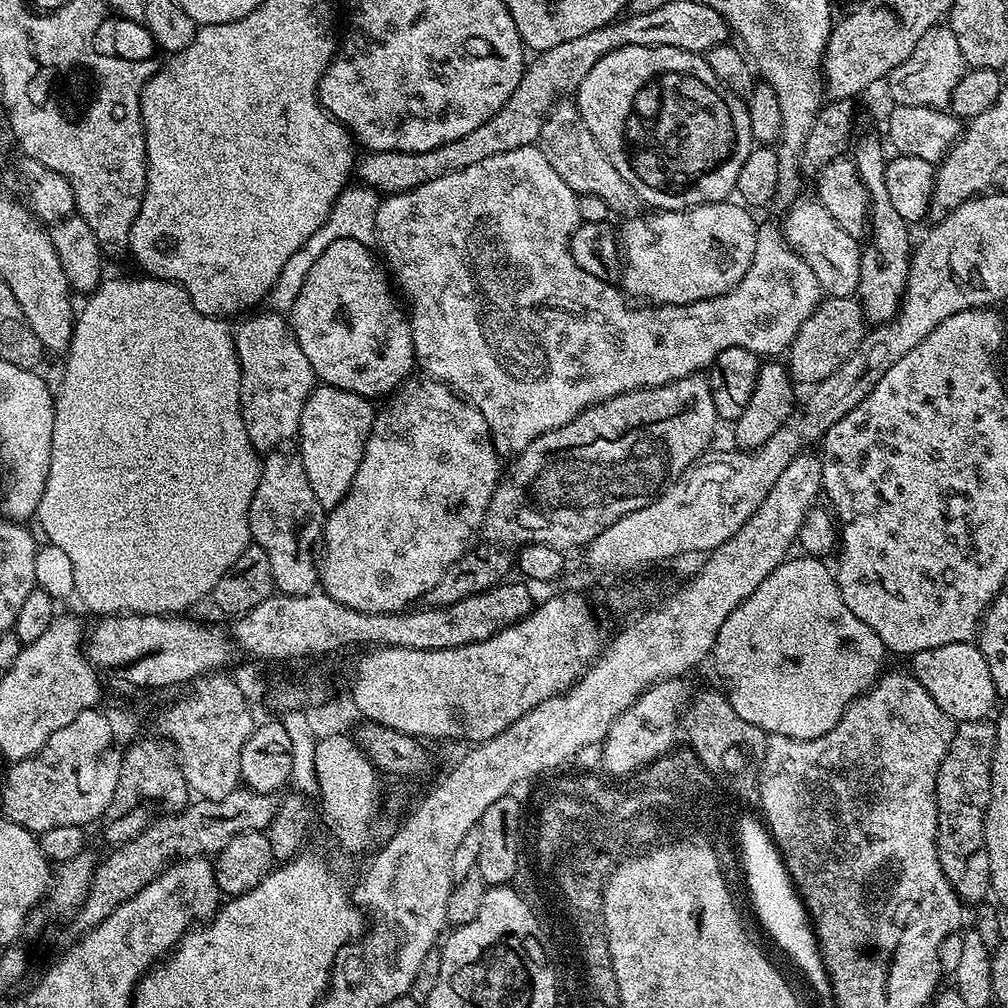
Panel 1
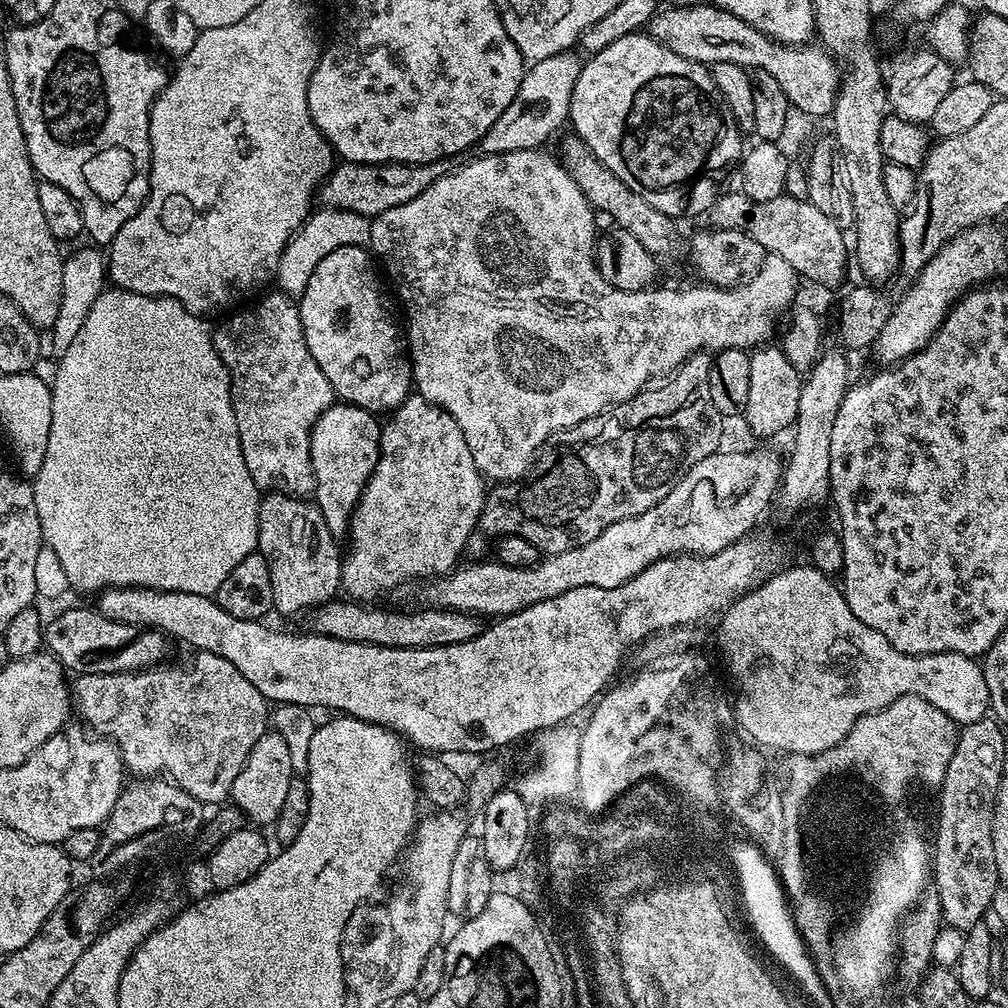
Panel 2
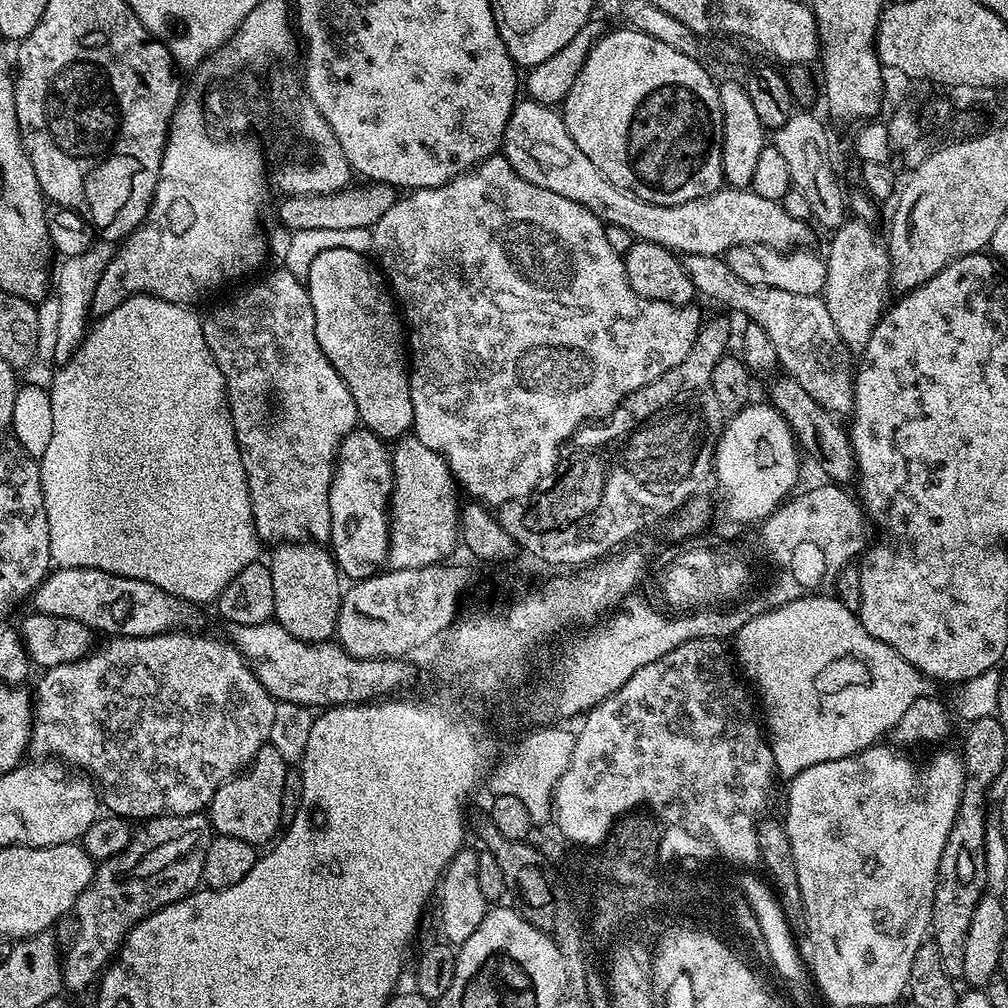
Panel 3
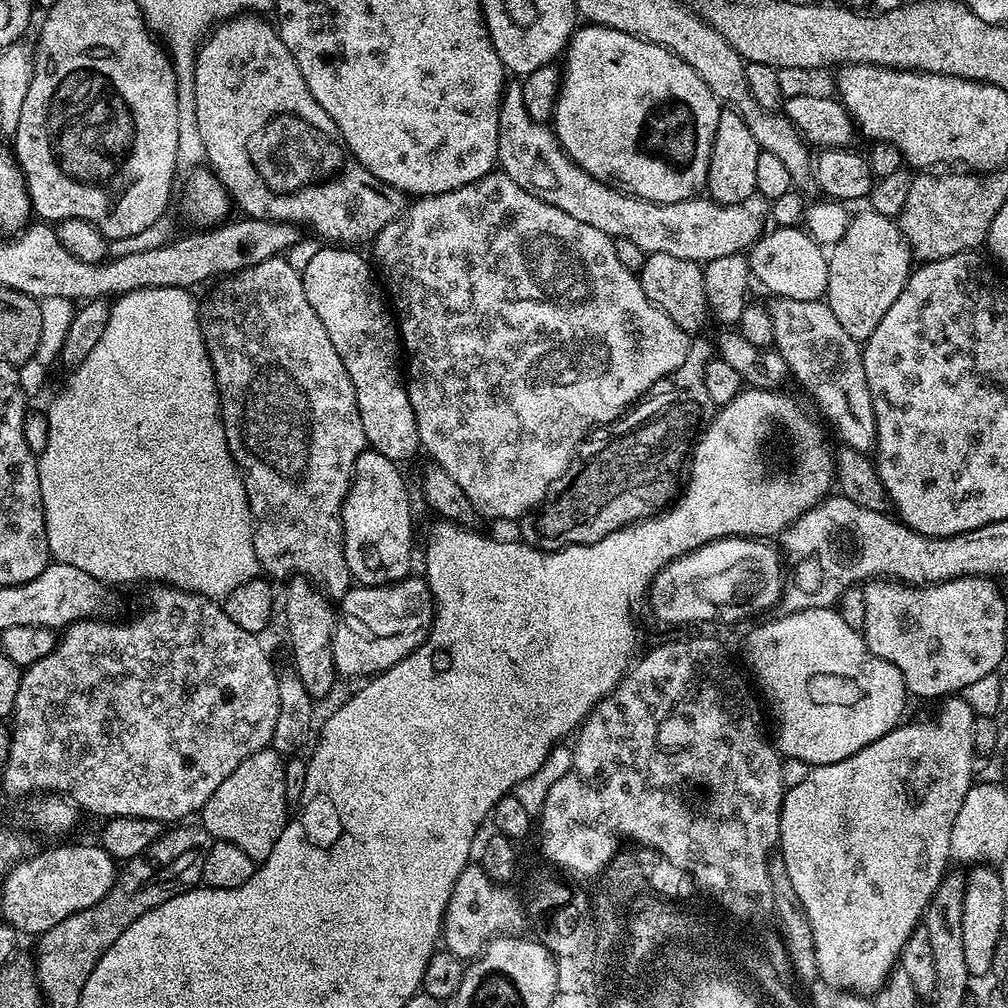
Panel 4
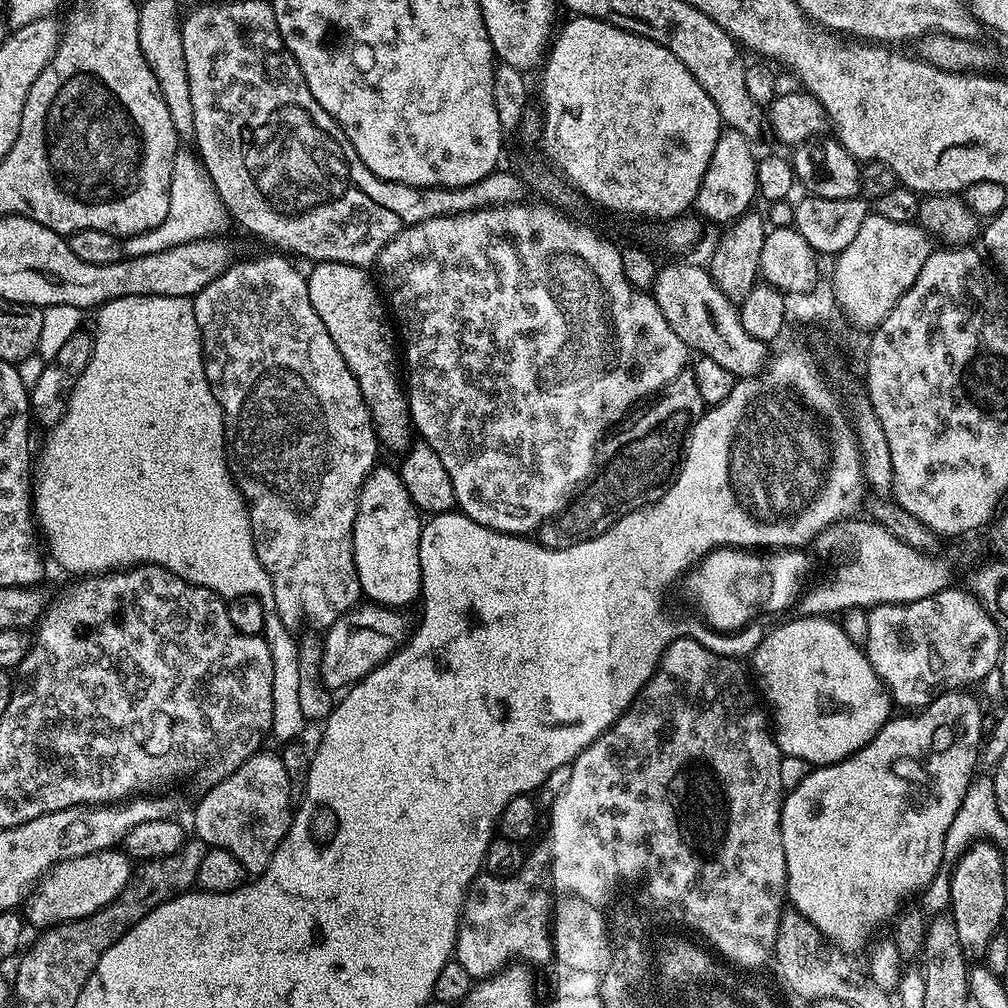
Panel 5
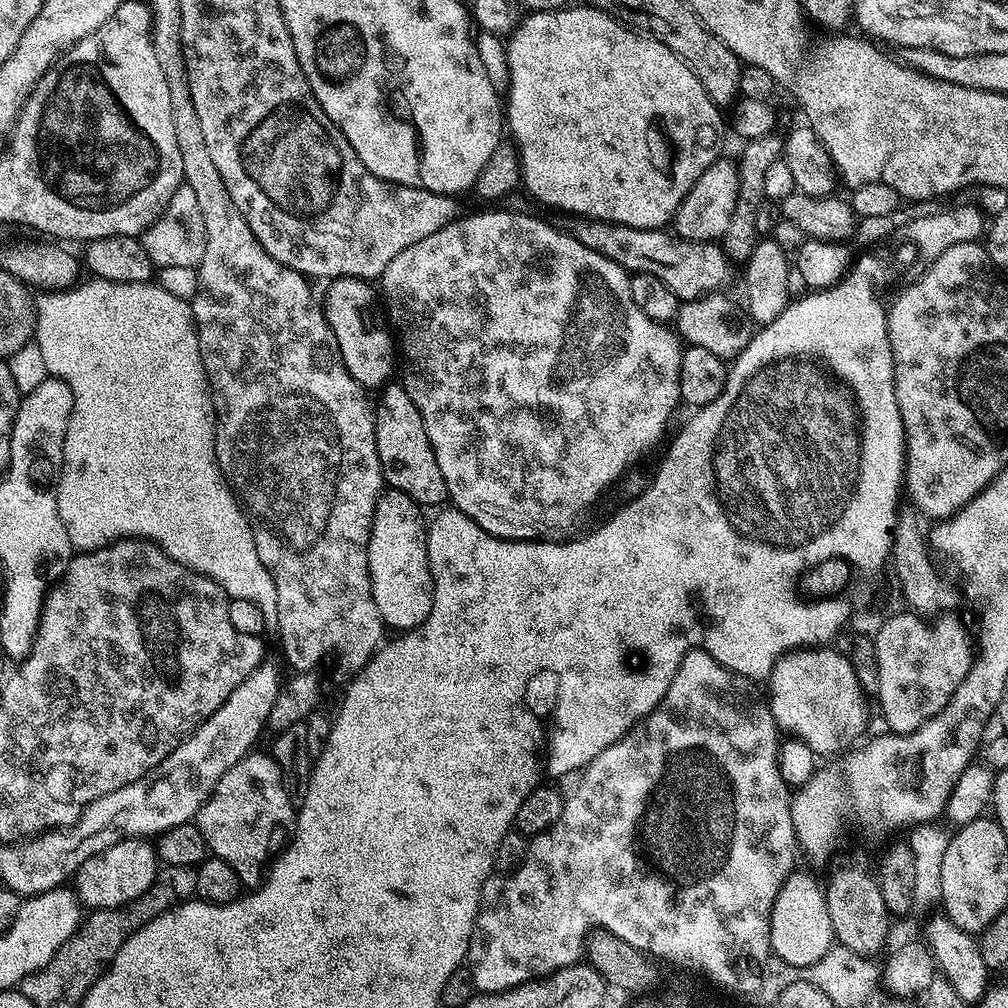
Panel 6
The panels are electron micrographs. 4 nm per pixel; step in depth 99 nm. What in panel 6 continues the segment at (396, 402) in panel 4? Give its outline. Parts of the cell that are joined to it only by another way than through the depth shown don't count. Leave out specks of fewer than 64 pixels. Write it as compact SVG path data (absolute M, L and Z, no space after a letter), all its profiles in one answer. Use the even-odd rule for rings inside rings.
M337 276L329 284L332 285L324 300L322 296L322 307L330 330L334 330L334 338L338 342L346 370L350 370L352 377L364 389L383 389L393 379L392 367L398 364L398 348L382 315L377 289L369 281L360 280L356 276Z

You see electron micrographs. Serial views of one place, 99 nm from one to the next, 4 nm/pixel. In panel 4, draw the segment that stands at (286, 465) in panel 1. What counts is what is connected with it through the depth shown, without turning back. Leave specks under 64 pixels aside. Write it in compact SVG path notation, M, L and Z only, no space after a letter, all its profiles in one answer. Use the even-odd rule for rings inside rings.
M296 574L287 581L288 589L282 592L282 612L288 636L292 639L292 660L296 663L295 674L313 701L320 702L332 692L338 681L338 673L332 665L332 636L336 633L337 609L311 580Z

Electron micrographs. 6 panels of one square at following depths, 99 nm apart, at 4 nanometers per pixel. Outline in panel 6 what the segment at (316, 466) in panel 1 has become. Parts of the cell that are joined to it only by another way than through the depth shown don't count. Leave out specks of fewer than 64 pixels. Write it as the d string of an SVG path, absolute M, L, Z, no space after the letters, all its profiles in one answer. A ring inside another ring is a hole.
M396 488L381 491L370 530L368 569L372 597L389 629L411 630L430 614L432 575L428 569L428 530L421 505Z

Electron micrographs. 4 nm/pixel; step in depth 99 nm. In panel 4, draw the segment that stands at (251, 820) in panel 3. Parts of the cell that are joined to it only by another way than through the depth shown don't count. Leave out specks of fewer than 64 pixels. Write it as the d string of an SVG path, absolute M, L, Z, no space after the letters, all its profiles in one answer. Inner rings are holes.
M272 746L258 750L258 754L250 754L250 758L246 758L246 762L242 762L242 766L238 766L238 770L234 770L234 774L230 774L230 778L226 778L226 782L222 782L222 786L218 786L214 794L210 794L206 806L202 809L203 831L208 832L212 838L234 842L241 850L246 850L246 854L250 854L253 860L263 862L270 850L274 850L274 842L278 842L285 824L290 819L284 761L285 757Z

